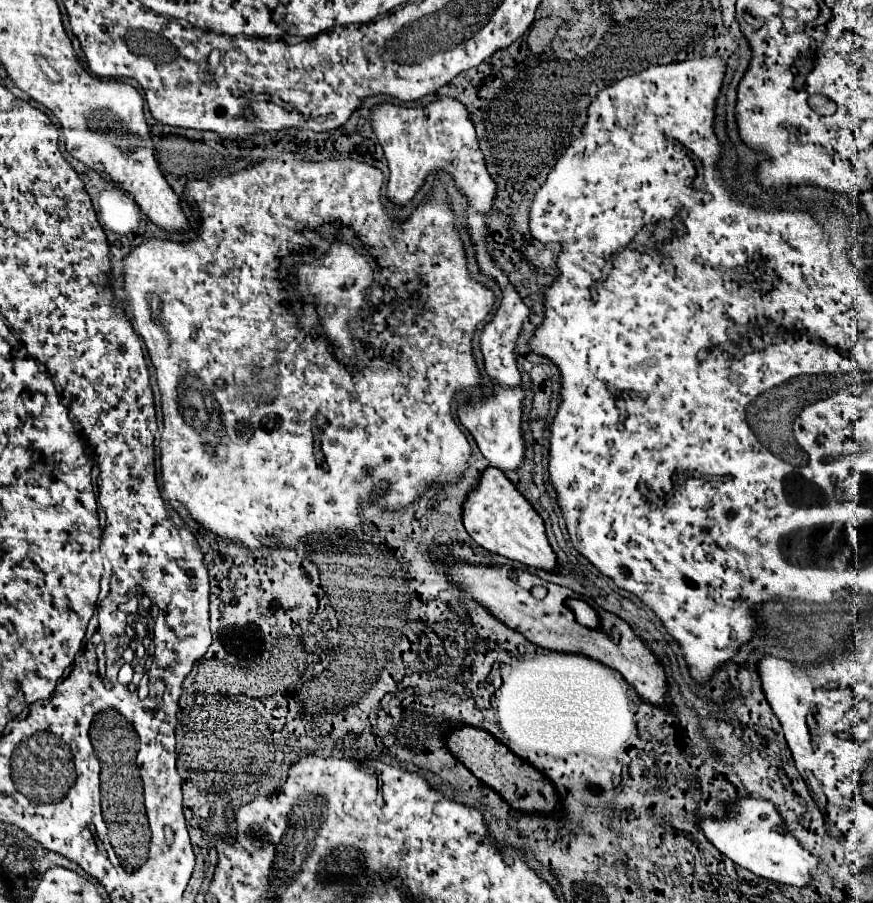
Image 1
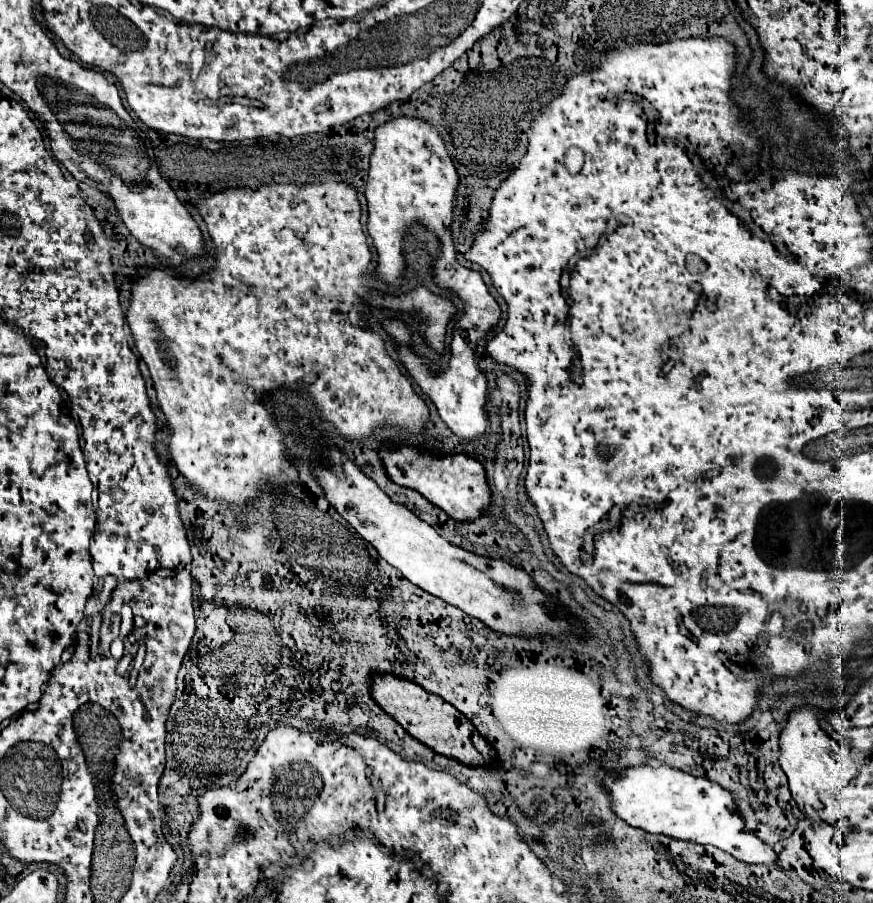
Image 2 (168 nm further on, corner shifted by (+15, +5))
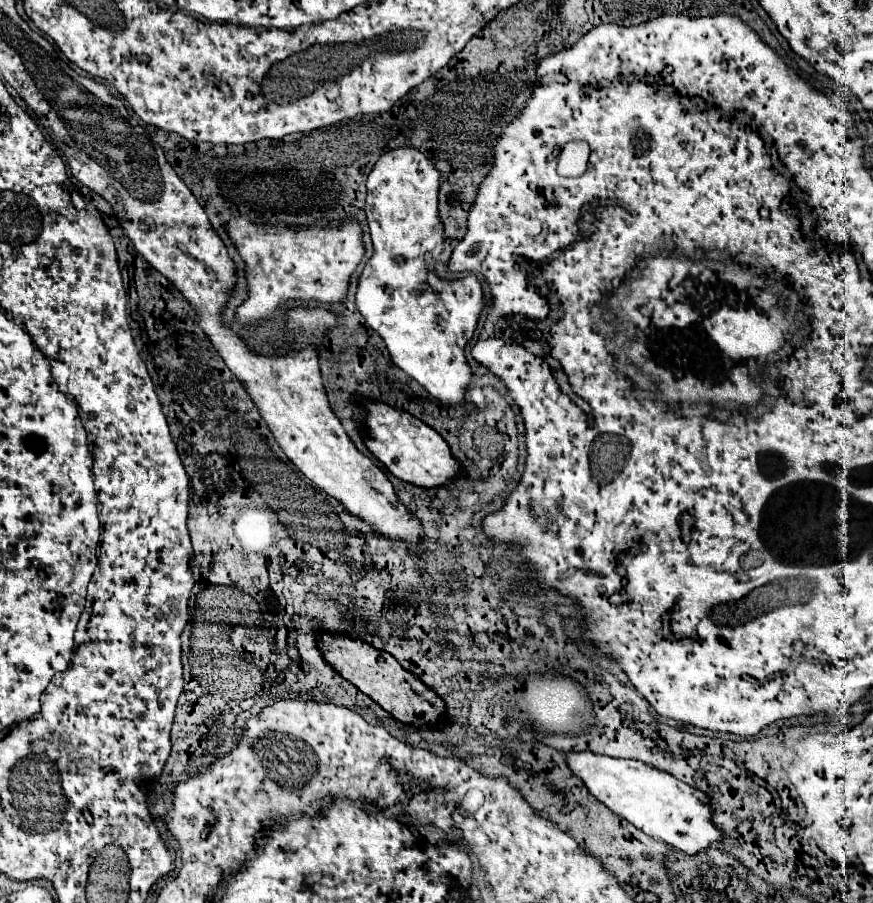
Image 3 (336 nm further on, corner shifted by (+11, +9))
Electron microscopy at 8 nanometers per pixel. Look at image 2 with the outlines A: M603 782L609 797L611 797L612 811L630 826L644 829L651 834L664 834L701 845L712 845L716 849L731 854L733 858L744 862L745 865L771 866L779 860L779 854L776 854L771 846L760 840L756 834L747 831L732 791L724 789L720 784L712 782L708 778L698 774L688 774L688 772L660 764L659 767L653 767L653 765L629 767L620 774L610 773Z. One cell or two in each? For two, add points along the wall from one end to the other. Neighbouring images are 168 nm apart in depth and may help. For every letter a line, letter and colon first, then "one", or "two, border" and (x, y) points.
A: one

